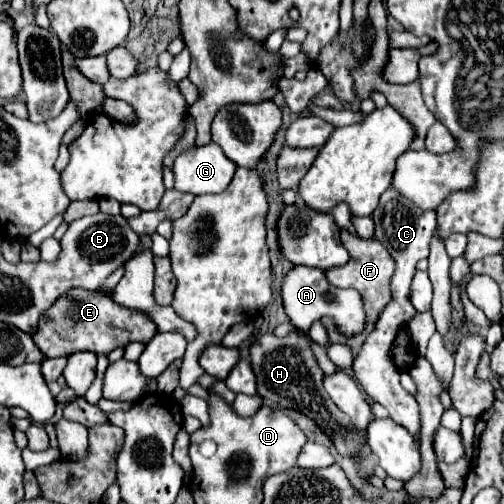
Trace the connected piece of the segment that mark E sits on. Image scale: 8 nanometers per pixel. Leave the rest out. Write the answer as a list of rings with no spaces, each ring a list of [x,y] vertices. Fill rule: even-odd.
[[[72,288],[62,294],[38,320],[38,330],[32,334],[36,346],[46,358],[70,356],[74,352],[90,350],[96,354],[108,354],[114,348],[124,348],[130,342],[148,344],[156,336],[156,324],[146,316],[146,312],[126,308],[116,304],[104,290]]]

